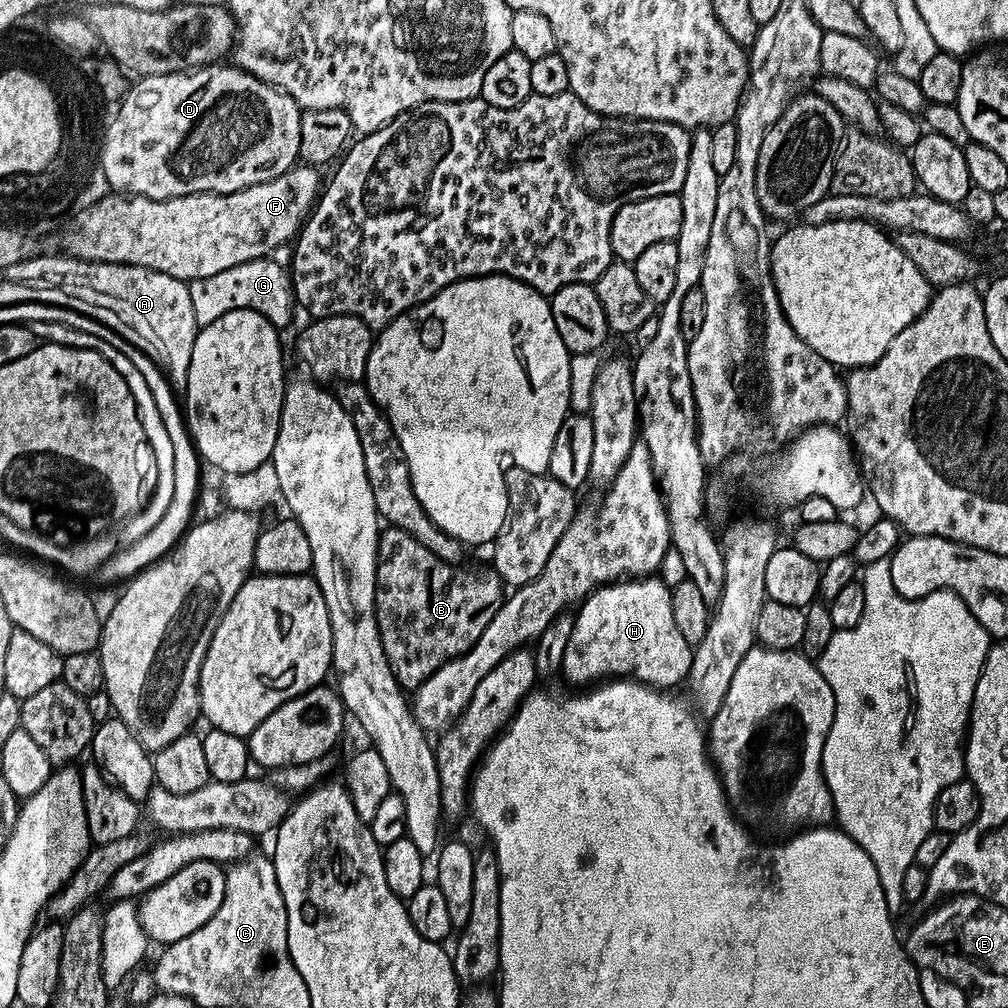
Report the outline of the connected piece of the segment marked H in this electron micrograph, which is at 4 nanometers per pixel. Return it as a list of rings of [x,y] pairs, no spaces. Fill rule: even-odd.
[[[629,578],[621,580],[615,584],[605,584],[597,587],[596,591],[590,593],[588,597],[579,605],[575,613],[574,634],[570,634],[570,642],[566,646],[564,655],[564,667],[562,676],[565,676],[572,684],[576,686],[592,686],[597,682],[607,681],[609,678],[627,678],[629,680],[638,680],[641,684],[648,684],[652,688],[661,690],[675,689],[675,684],[683,685],[688,679],[688,671],[692,665],[693,645],[686,642],[682,630],[678,630],[678,622],[674,618],[674,606],[672,605],[672,589],[659,578]]]

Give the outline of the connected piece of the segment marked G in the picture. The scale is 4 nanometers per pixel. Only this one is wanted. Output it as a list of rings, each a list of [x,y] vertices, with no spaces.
[[[276,258],[251,260],[230,270],[222,270],[222,274],[198,278],[188,284],[188,289],[190,302],[194,305],[194,318],[202,326],[222,318],[222,314],[228,314],[230,310],[243,308],[262,314],[278,330],[284,330],[292,320],[292,308],[294,309],[292,277],[289,269],[285,265],[283,268]]]

